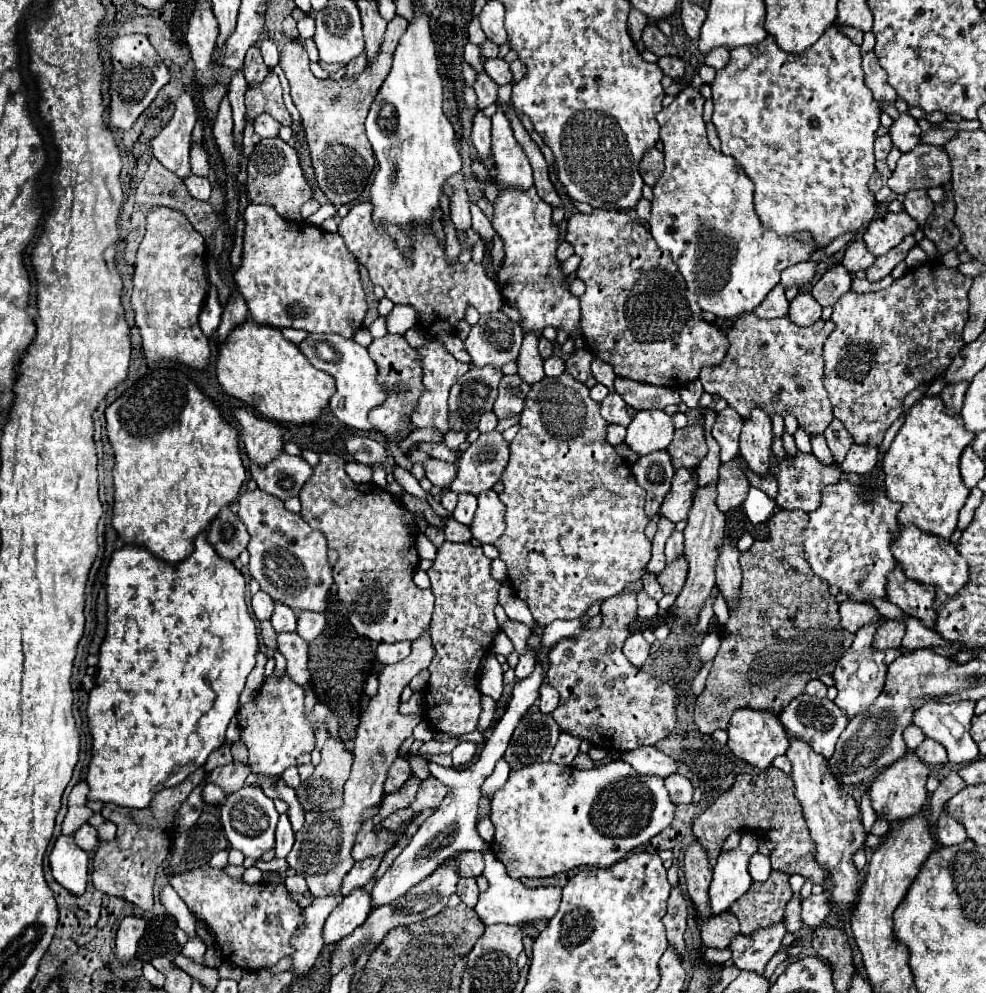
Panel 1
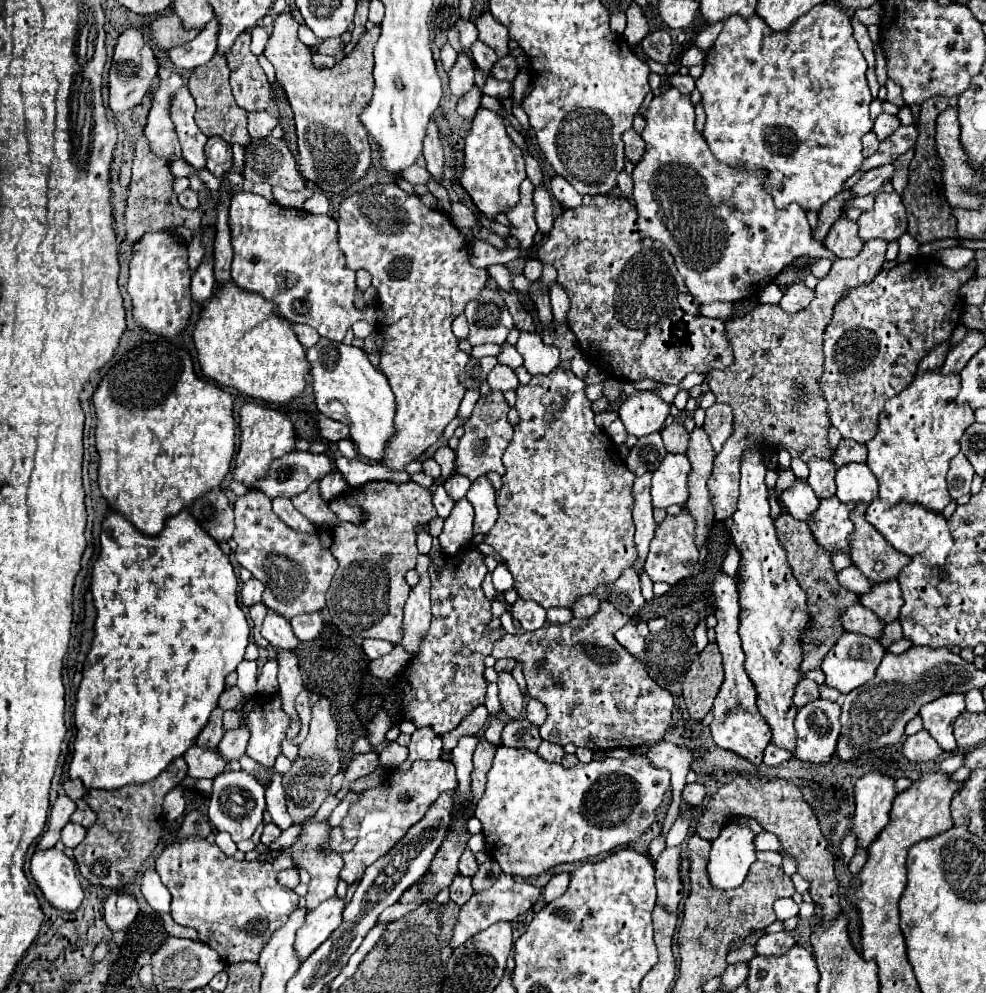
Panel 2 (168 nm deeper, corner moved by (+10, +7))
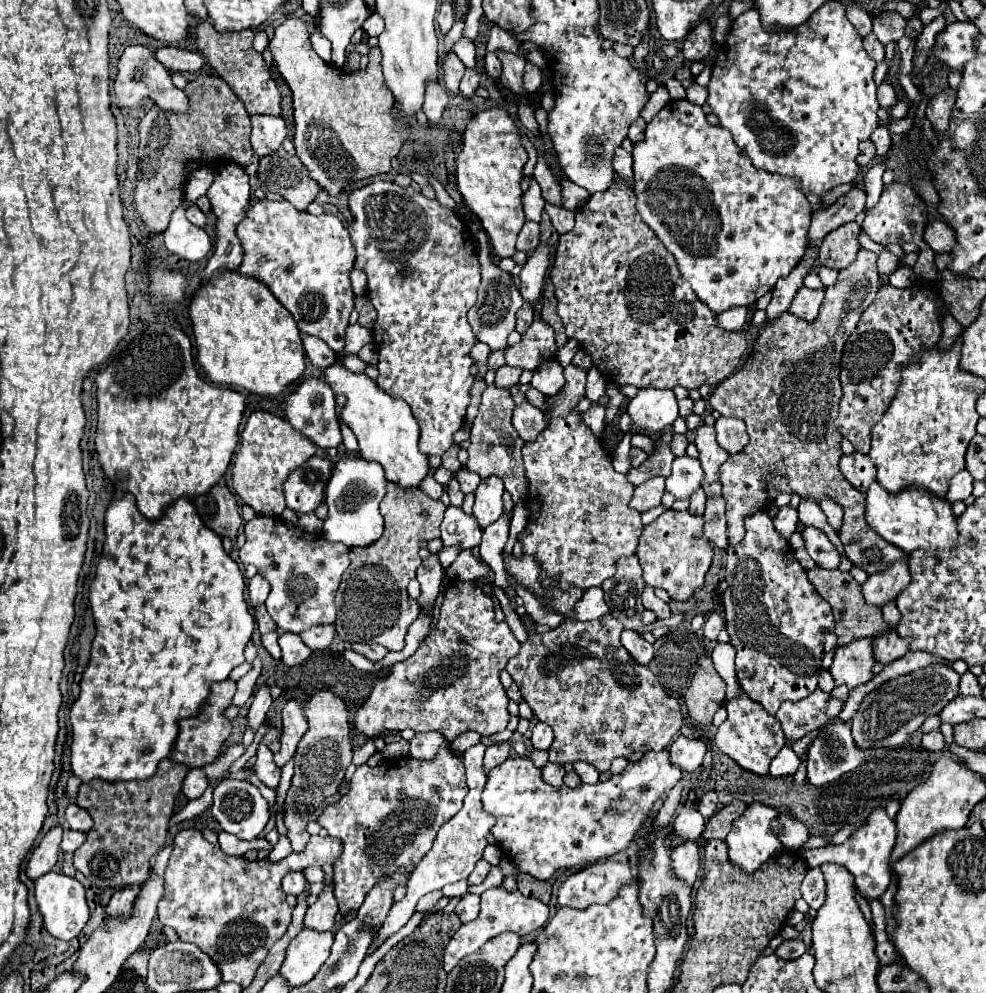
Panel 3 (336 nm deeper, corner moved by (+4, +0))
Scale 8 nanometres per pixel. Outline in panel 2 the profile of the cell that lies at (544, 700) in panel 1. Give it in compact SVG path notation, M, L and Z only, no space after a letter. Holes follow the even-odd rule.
M532 698L532 700L528 702L528 706L526 706L526 720L528 720L530 724L534 724L534 726L544 724L544 720L546 720L546 708L544 708L544 704Z

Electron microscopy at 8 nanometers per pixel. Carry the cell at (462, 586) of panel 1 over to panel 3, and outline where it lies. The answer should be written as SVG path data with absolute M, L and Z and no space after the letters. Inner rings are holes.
M454 581L440 605L436 631L420 643L412 657L396 663L376 681L370 697L356 713L356 729L368 737L404 729L440 731L448 741L464 731L478 731L482 737L504 731L510 713L498 673L518 649L520 643L508 623L494 621L492 597L484 595L476 581Z

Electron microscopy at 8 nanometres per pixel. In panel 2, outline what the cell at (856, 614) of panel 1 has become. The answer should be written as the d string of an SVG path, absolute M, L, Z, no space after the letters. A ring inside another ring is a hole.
M854 604L848 608L848 612L842 616L842 626L844 630L870 636L876 640L882 638L882 630L884 630L884 622L862 604Z

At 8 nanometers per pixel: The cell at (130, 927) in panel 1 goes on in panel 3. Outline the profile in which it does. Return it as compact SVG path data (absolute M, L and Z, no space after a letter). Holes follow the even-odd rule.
M140 885L118 889L112 895L112 899L110 899L108 907L106 907L106 915L110 919L118 919L118 917L128 919L132 915L132 911L134 911L134 901L136 901L138 893L140 893Z

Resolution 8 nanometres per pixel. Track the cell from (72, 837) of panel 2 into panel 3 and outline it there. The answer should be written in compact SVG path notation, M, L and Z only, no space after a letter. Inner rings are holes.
M64 831L64 837L62 837L62 843L60 843L60 849L62 851L70 851L74 853L86 839L86 833L80 833L80 831Z

